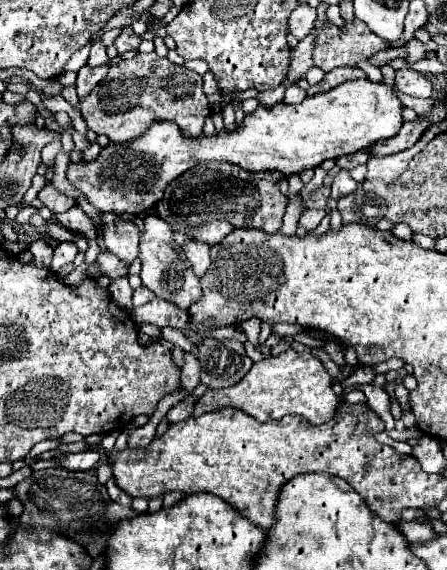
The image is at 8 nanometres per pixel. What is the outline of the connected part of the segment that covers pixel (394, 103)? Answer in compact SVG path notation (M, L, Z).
M356 79L328 93L306 97L300 105L258 105L232 133L224 129L212 137L182 139L174 123L154 123L134 143L108 145L92 163L70 163L66 177L98 211L138 215L150 211L162 199L166 185L198 161L228 161L246 171L280 171L282 175L292 175L304 169L316 169L324 159L336 159L366 149L380 139L390 139L390 135L400 131L400 125L402 105L394 89L370 79Z

